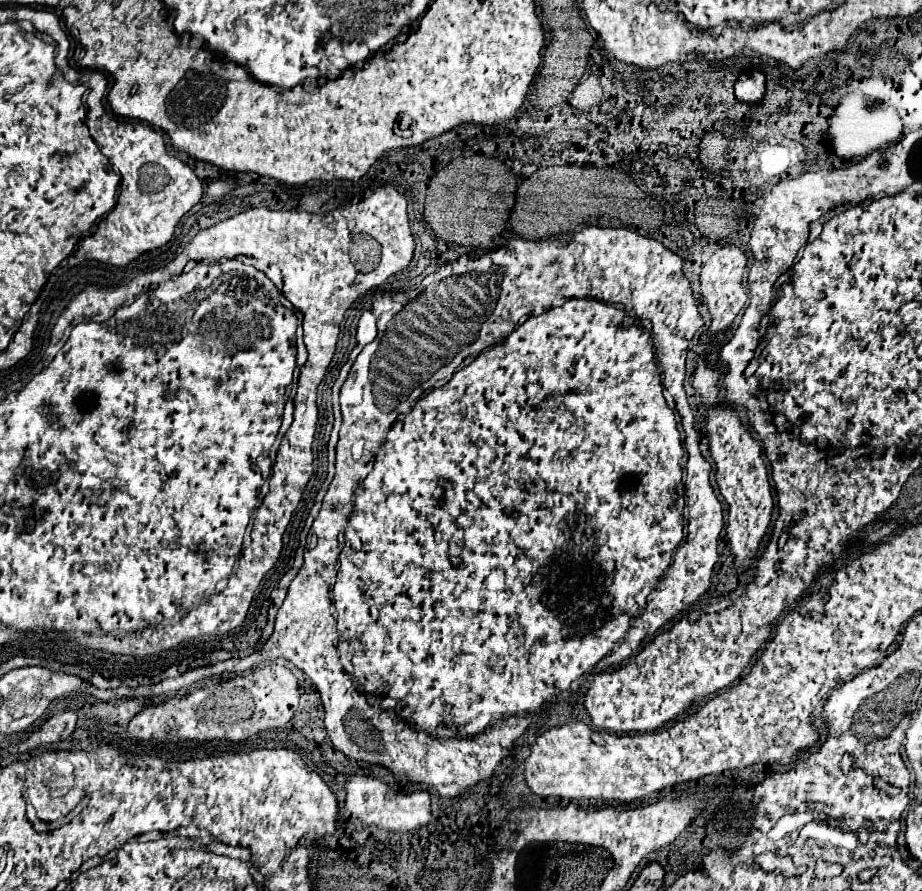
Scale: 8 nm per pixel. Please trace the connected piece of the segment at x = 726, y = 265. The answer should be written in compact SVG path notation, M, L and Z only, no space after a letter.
M737 246L719 248L703 266L701 270L701 296L711 314L711 326L707 330L707 338L715 338L719 332L729 328L739 314L739 310L747 302L747 292L743 288L743 272L747 266L747 256Z

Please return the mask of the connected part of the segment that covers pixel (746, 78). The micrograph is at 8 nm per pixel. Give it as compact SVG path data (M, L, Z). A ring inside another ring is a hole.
M751 68L741 72L735 82L735 96L739 102L761 102L765 96L765 76L761 70Z

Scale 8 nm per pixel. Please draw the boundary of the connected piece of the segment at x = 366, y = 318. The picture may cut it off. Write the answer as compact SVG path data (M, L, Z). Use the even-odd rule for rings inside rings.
M371 310L363 312L361 320L359 320L359 330L357 330L357 348L361 350L365 344L373 342L377 338L377 326L375 326L375 316L371 314Z

